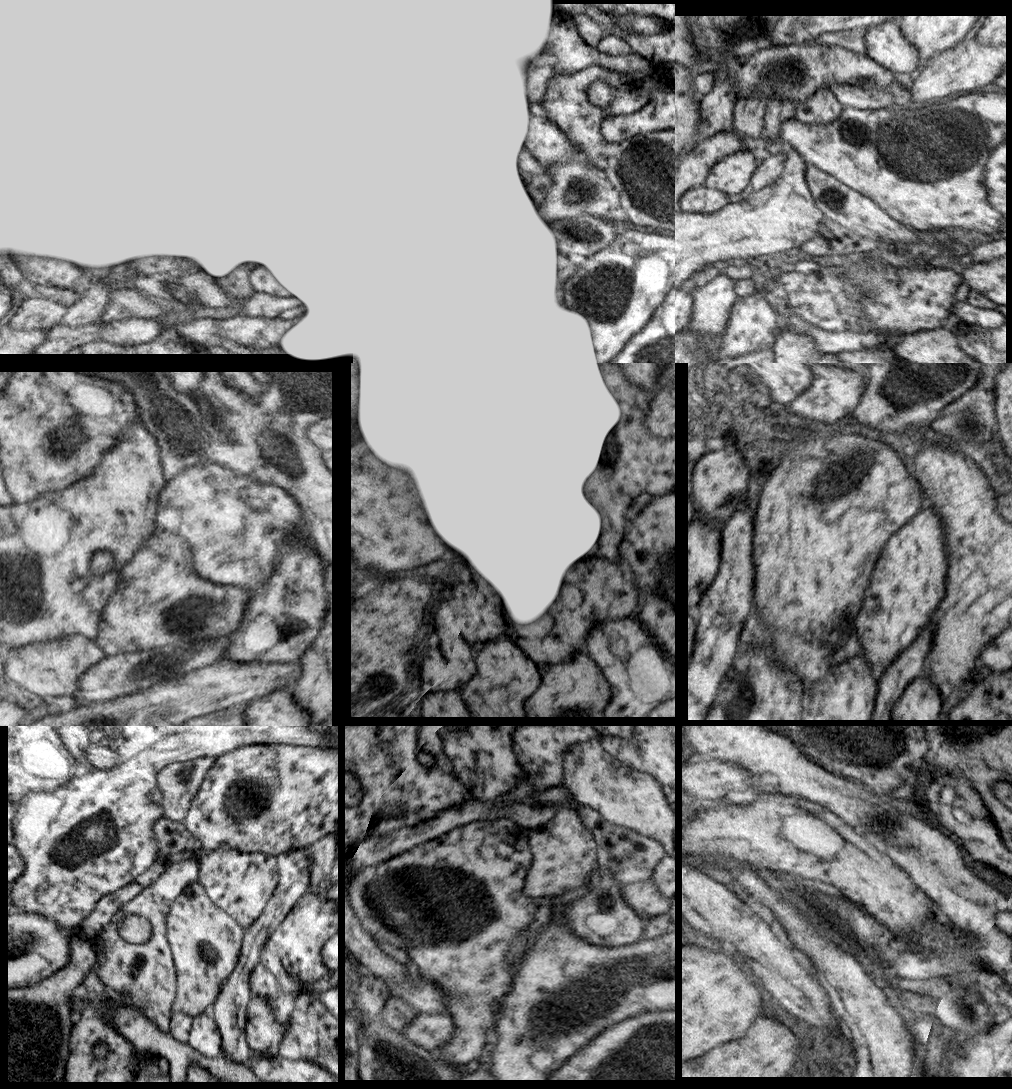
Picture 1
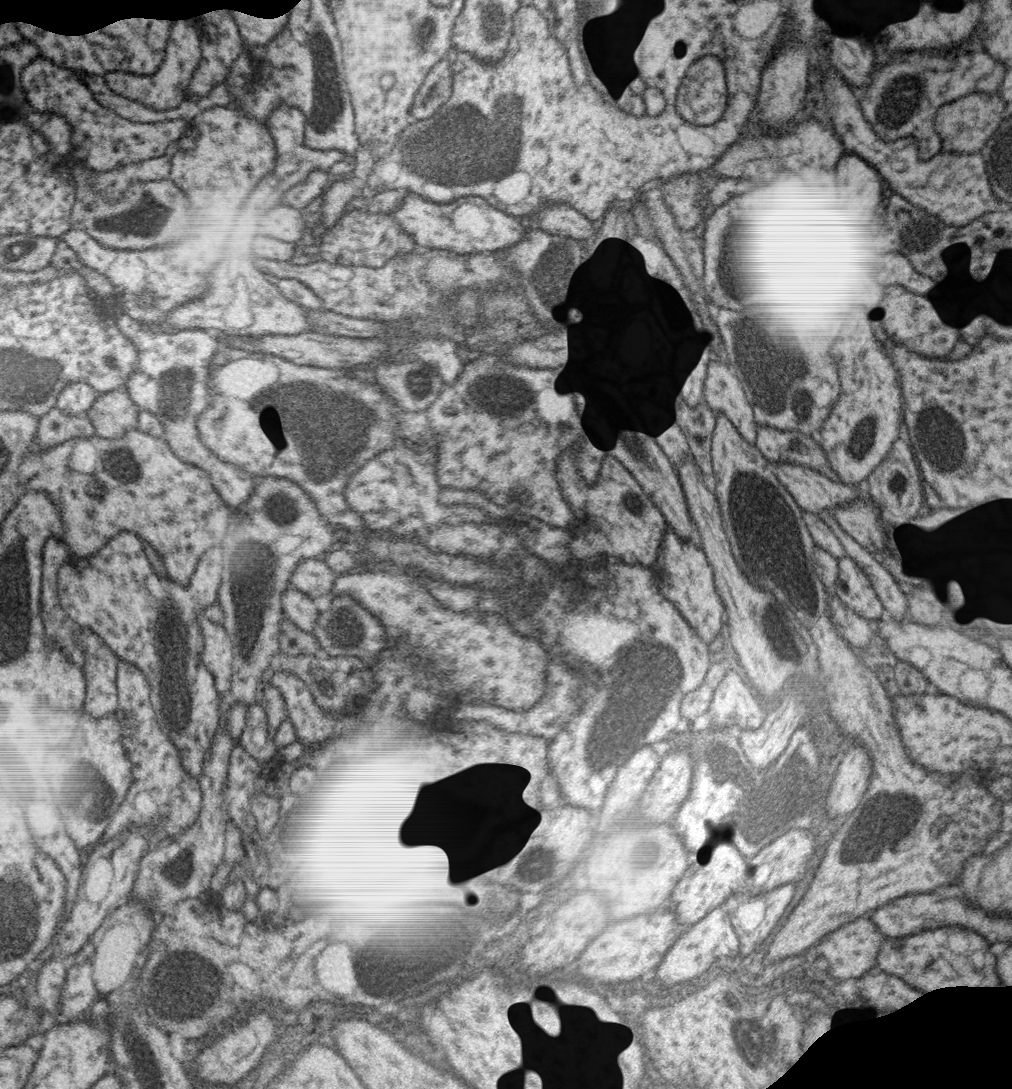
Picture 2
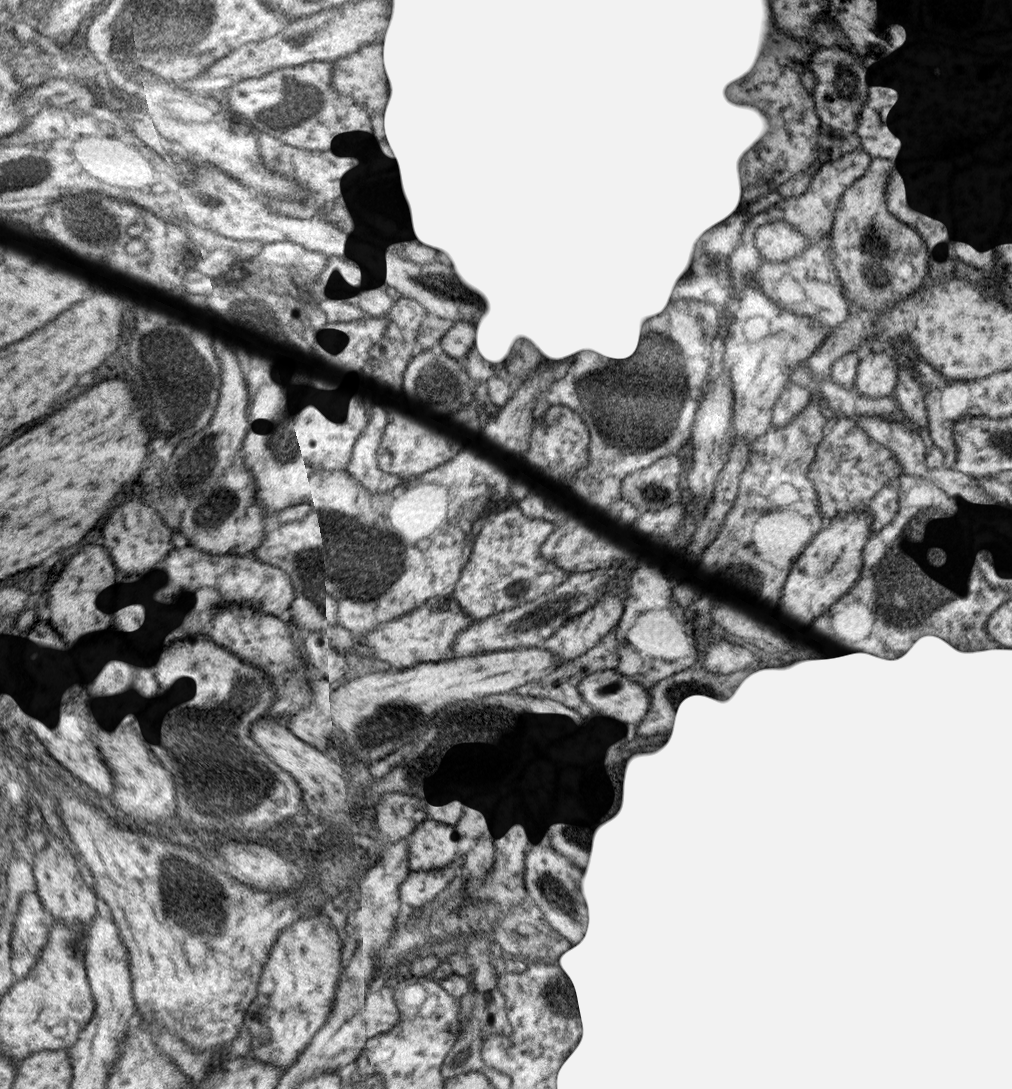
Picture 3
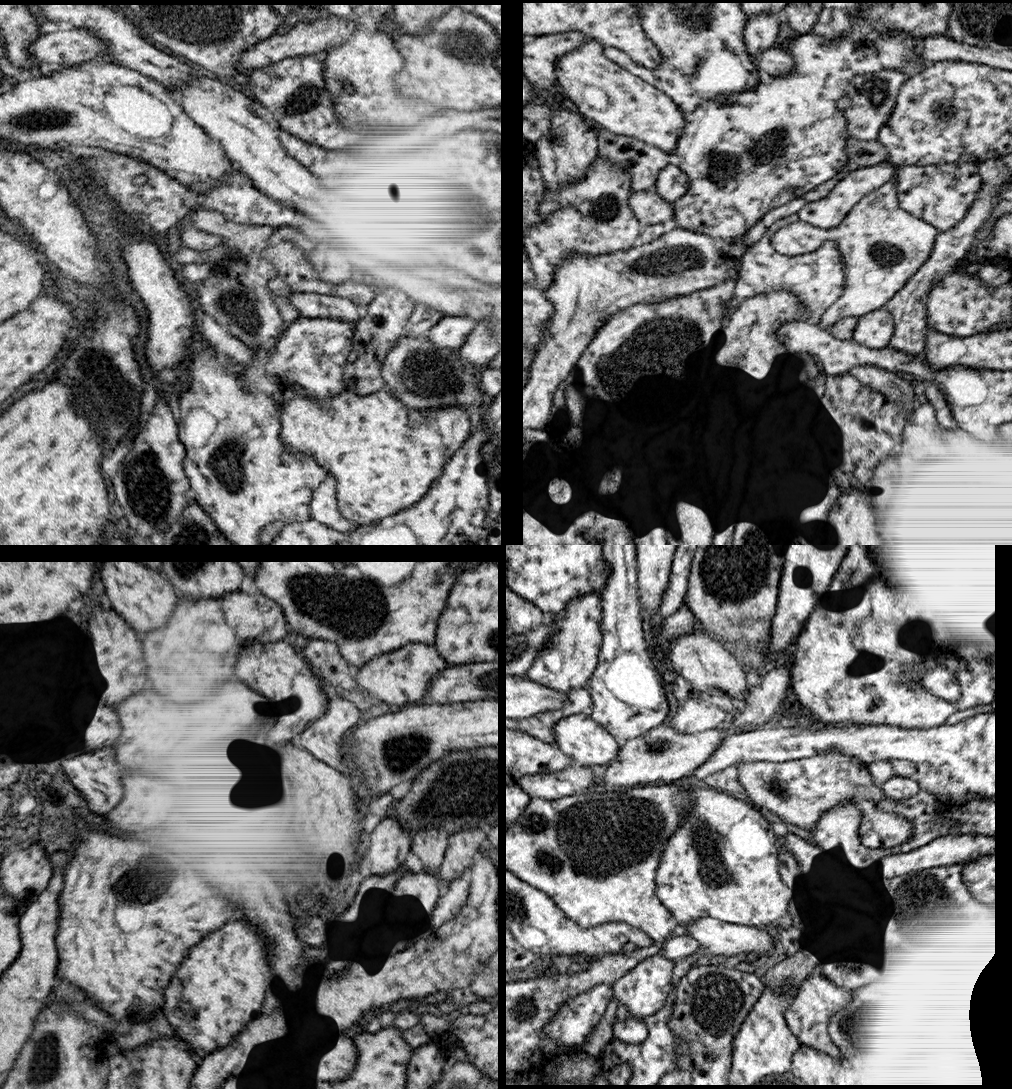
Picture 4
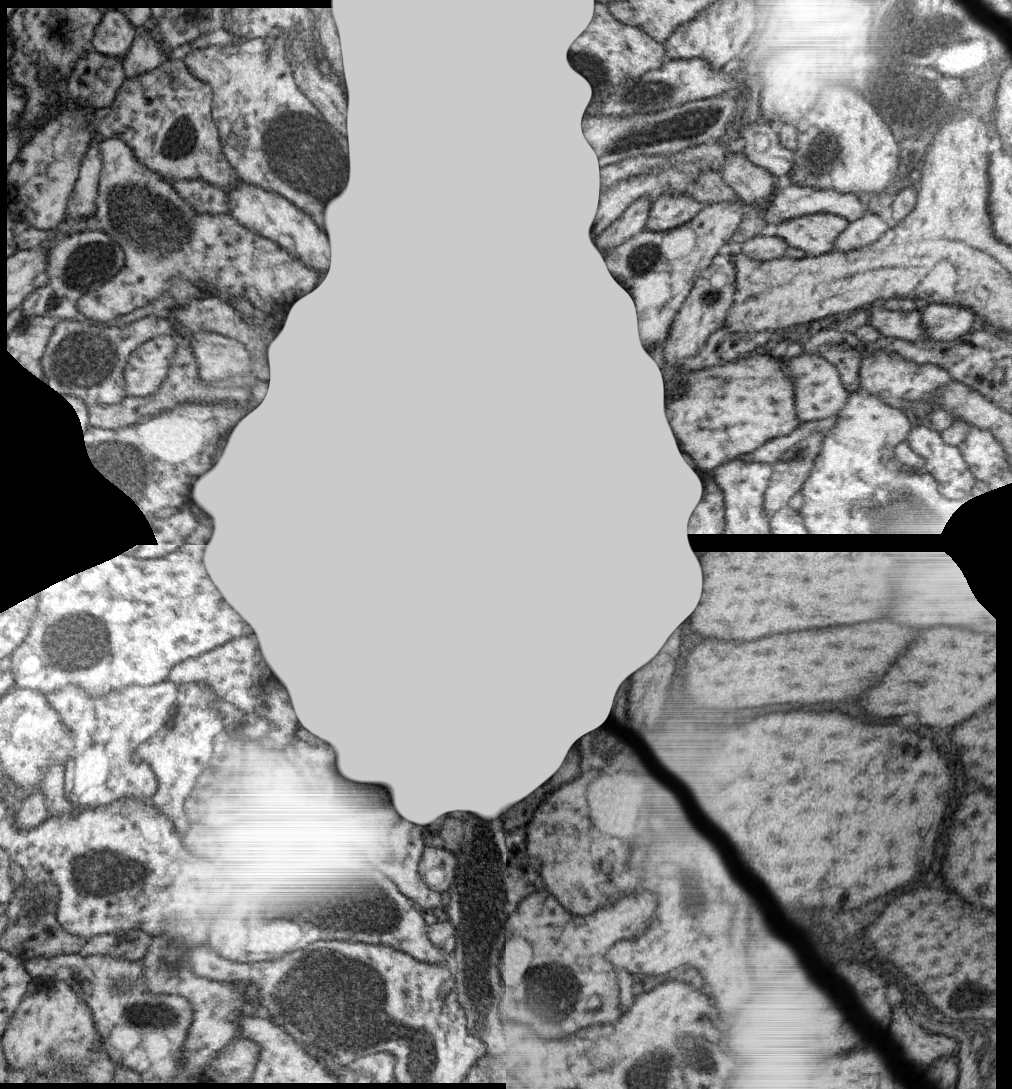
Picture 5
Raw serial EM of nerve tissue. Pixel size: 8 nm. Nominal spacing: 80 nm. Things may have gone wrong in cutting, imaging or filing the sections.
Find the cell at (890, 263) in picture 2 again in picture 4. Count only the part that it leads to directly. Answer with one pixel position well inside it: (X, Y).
(715, 935)

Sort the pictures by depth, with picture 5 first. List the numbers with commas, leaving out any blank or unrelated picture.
5, 1, 4, 3, 2

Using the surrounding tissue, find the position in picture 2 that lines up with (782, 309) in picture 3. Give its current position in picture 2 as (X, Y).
(214, 299)

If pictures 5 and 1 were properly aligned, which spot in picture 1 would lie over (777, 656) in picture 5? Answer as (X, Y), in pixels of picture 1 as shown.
(724, 1066)

